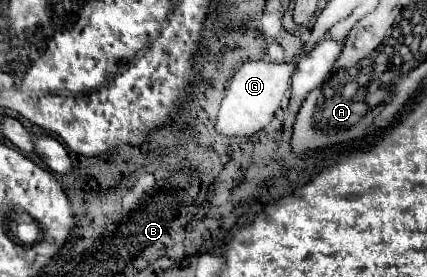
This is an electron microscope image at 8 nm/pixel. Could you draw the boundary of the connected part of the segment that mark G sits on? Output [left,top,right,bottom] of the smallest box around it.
[215,61,297,137]

